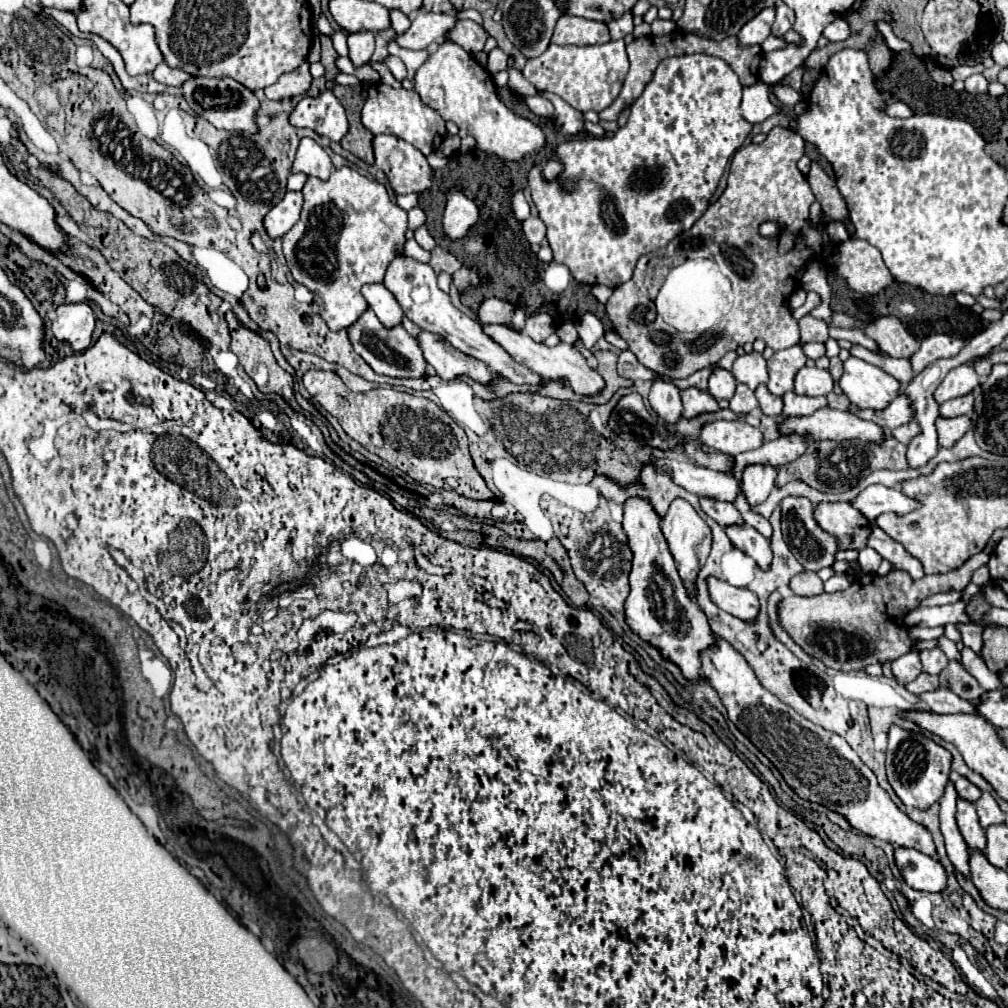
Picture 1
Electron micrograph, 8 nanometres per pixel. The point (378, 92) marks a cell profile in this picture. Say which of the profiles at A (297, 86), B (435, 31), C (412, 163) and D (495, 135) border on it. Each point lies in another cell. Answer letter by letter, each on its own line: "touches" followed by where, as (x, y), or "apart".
A: apart
B: apart
C: touches (403, 140)
D: touches (429, 106)

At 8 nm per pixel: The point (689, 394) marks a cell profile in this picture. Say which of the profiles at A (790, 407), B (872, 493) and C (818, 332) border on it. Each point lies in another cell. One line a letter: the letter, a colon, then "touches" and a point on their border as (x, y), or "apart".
A: apart
B: apart
C: apart

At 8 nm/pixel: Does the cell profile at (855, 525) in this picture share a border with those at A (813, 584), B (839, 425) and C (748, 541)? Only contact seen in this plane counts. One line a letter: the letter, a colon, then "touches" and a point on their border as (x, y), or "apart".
A: apart
B: apart
C: apart

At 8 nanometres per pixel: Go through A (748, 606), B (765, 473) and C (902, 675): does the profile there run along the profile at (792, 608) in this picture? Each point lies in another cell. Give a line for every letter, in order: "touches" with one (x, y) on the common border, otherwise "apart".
A: apart
B: apart
C: touches (901, 655)

